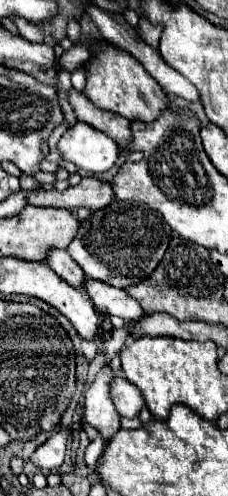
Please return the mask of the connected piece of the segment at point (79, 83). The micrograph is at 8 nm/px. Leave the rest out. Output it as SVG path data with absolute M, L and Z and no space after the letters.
M78 65L74 71L70 71L70 77L72 77L72 87L76 91L84 91L84 87L86 87L86 67Z

